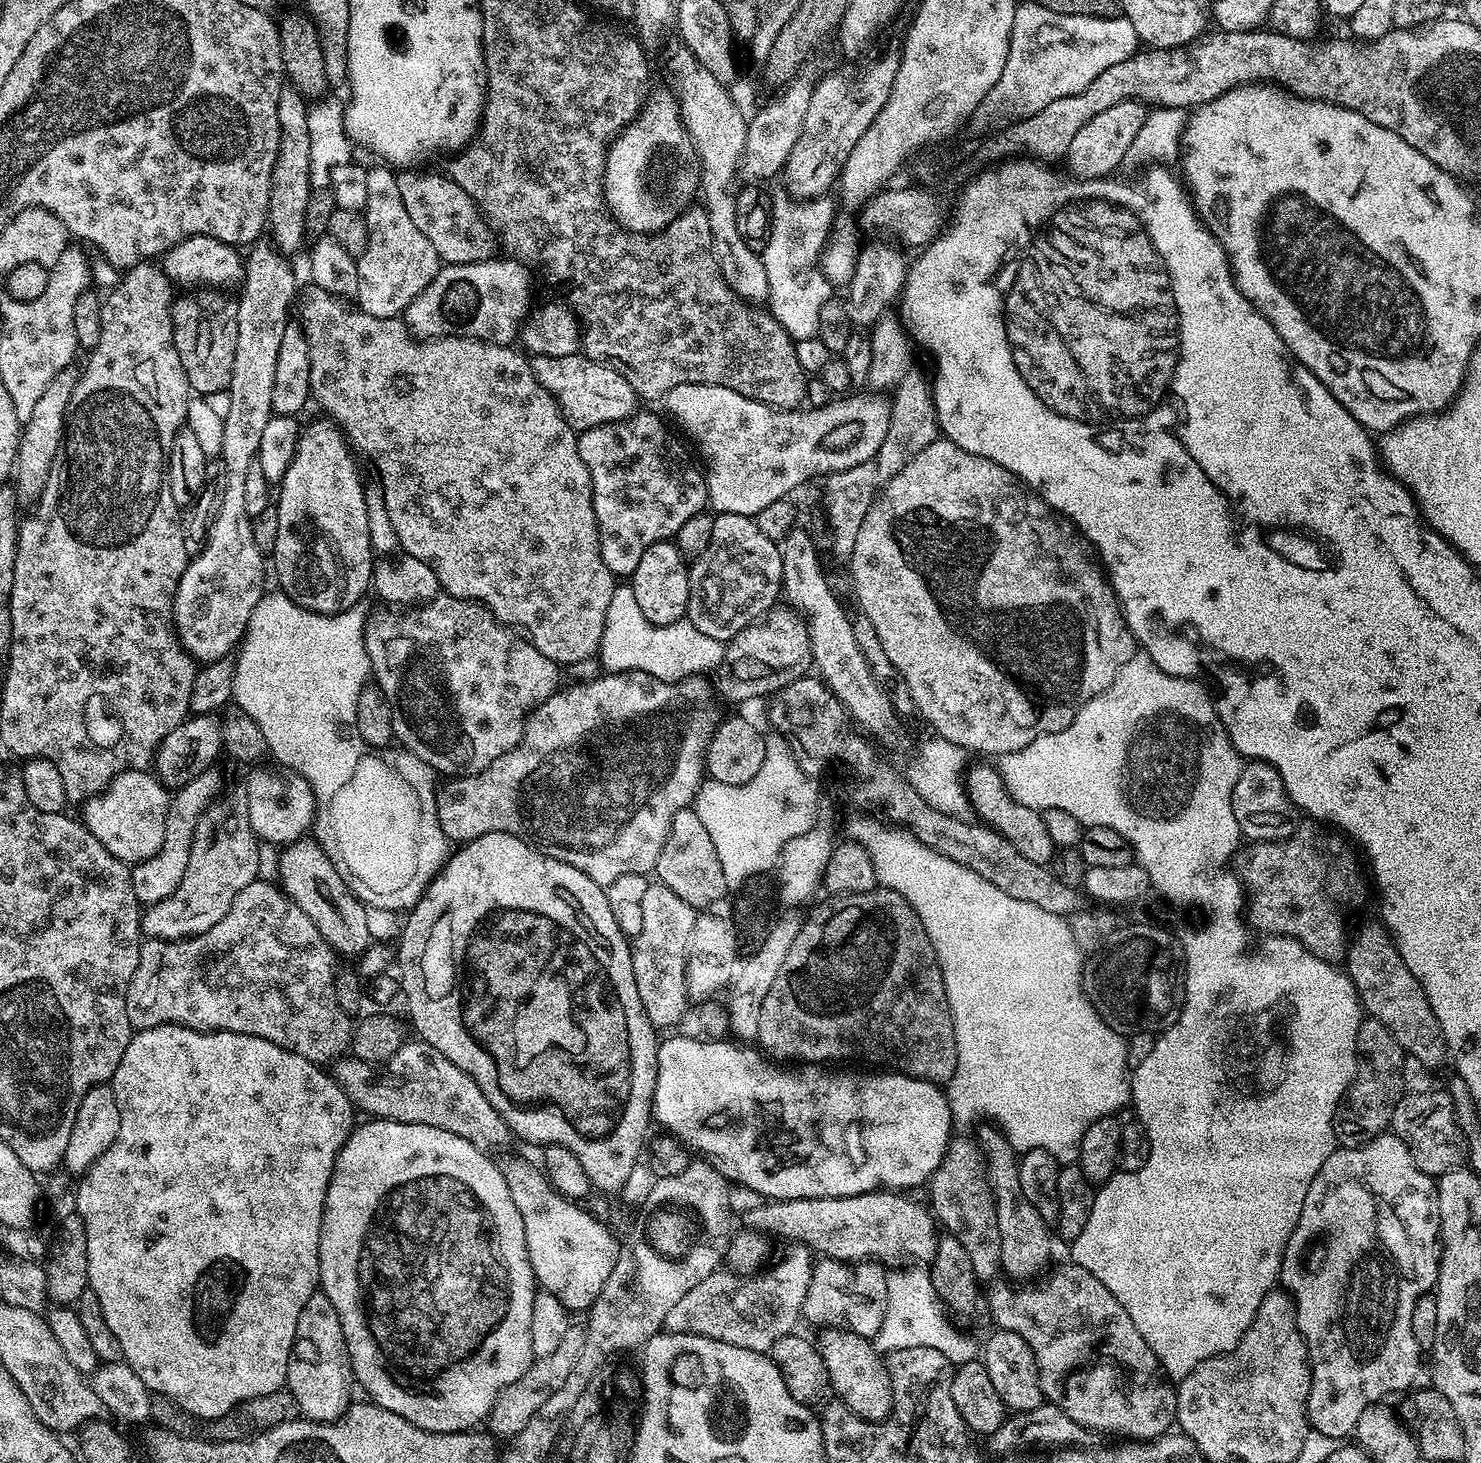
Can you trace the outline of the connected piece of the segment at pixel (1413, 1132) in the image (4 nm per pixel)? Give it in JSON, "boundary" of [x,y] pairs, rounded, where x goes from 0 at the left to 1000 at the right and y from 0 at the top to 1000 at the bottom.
{"boundary":[[[968,745],[963,748],[950,747],[941,759],[939,771],[952,786],[957,800],[964,804],[972,805],[989,792],[989,776],[983,766],[980,748],[976,745]]]}

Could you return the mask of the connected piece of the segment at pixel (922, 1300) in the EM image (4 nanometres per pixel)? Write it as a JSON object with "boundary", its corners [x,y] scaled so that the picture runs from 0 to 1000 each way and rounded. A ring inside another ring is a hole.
{"boundary":[[[612,865],[603,869],[600,874],[598,898],[596,906],[589,915],[591,923],[599,925],[604,923],[618,920],[628,920],[635,923],[644,934],[657,930],[660,925],[660,919],[641,906],[641,899],[632,887],[629,871],[621,865]]]}

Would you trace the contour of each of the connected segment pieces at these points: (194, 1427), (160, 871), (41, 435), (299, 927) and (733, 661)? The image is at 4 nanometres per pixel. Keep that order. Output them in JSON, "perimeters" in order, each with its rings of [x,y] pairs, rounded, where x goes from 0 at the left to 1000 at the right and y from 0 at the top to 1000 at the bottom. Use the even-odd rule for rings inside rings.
{"perimeters":[[[[194,950],[177,953],[174,956],[165,957],[160,960],[157,964],[144,971],[136,971],[134,968],[129,968],[124,962],[120,962],[117,958],[112,956],[111,954],[107,953],[103,954],[102,970],[105,971],[105,973],[107,975],[121,982],[132,982],[134,984],[149,984],[150,986],[168,984],[169,982],[182,977],[192,971],[201,970],[201,968],[200,956]]],[[[146,524],[140,525],[124,539],[118,539],[117,543],[114,546],[112,570],[109,570],[109,578],[107,584],[104,584],[101,588],[97,588],[89,593],[89,605],[95,619],[105,618],[115,612],[123,603],[123,597],[126,597],[126,589],[128,589],[128,578],[131,576],[132,564],[135,563],[136,556],[141,554],[140,549],[151,539],[151,530],[147,526],[148,524]]],[[[47,250],[36,256],[36,258],[34,258],[34,264],[31,264],[28,272],[26,272],[20,286],[16,288],[9,321],[9,333],[14,345],[21,345],[28,338],[41,303],[43,301],[47,269],[50,269],[50,264],[53,259],[52,252],[50,252],[51,251]]],[[[174,600],[171,604],[166,606],[163,610],[158,614],[154,624],[149,630],[145,630],[144,633],[139,636],[138,638],[134,638],[133,640],[128,640],[124,643],[110,643],[110,642],[98,642],[95,646],[95,654],[93,660],[88,668],[86,678],[84,680],[85,685],[85,696],[88,696],[90,703],[103,703],[107,700],[124,700],[126,703],[130,703],[134,705],[160,705],[167,708],[174,708],[178,711],[185,712],[188,716],[196,718],[204,723],[207,723],[211,727],[217,729],[222,726],[226,726],[236,718],[238,712],[238,703],[239,702],[238,695],[234,694],[231,688],[228,688],[227,681],[227,665],[228,664],[228,651],[220,641],[207,627],[207,622],[202,621],[191,607],[186,604],[180,604],[178,600]]],[[[525,414],[515,424],[491,438],[489,452],[485,457],[486,473],[494,478],[508,478],[510,476],[521,476],[533,466],[544,461],[549,454],[548,435],[541,419],[532,414]]]]}

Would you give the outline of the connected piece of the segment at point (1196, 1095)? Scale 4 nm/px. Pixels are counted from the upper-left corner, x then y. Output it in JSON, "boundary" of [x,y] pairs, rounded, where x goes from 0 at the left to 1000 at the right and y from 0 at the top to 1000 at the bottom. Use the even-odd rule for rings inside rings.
{"boundary":[[[770,444],[766,448],[755,458],[755,463],[743,476],[739,476],[720,496],[720,499],[714,499],[708,503],[702,503],[695,510],[687,514],[683,514],[675,517],[674,527],[678,532],[678,541],[690,551],[706,554],[705,552],[721,552],[721,555],[729,563],[729,565],[738,566],[747,565],[749,567],[756,569],[758,573],[764,579],[766,590],[772,593],[775,598],[775,604],[779,610],[781,610],[786,615],[795,618],[797,621],[811,621],[816,623],[816,632],[811,633],[808,637],[799,640],[799,646],[799,689],[797,694],[785,705],[781,708],[781,714],[777,720],[774,720],[774,726],[766,728],[764,735],[764,755],[767,757],[766,765],[777,781],[777,789],[774,792],[772,798],[765,801],[754,800],[746,809],[739,813],[739,824],[736,827],[736,833],[733,835],[731,843],[723,848],[723,861],[731,868],[736,868],[755,890],[758,890],[758,895],[763,898],[763,904],[771,912],[771,915],[780,925],[783,932],[785,940],[789,944],[796,945],[812,931],[820,927],[825,927],[828,924],[833,924],[844,904],[847,904],[847,898],[849,898],[849,893],[852,893],[852,887],[860,882],[864,871],[864,863],[870,851],[870,847],[876,833],[879,830],[879,822],[882,822],[882,813],[885,808],[887,808],[887,802],[893,800],[893,794],[898,792],[903,783],[902,781],[902,771],[899,768],[902,763],[902,755],[907,751],[914,738],[916,737],[916,710],[917,701],[920,697],[920,687],[916,679],[916,675],[913,673],[910,664],[902,664],[903,660],[888,653],[881,646],[870,640],[854,639],[852,643],[845,643],[846,638],[843,632],[838,628],[841,621],[841,608],[838,599],[826,596],[826,590],[835,582],[836,567],[833,555],[826,555],[826,544],[821,544],[821,539],[816,539],[816,550],[805,550],[805,555],[799,555],[799,545],[797,543],[790,544],[789,547],[789,530],[781,530],[778,528],[778,514],[781,514],[781,509],[778,509],[778,470],[781,468],[786,468],[786,473],[791,473],[791,470],[799,470],[799,476],[802,476],[802,470],[805,470],[805,463],[788,462],[781,453],[776,450],[775,446]]]}

